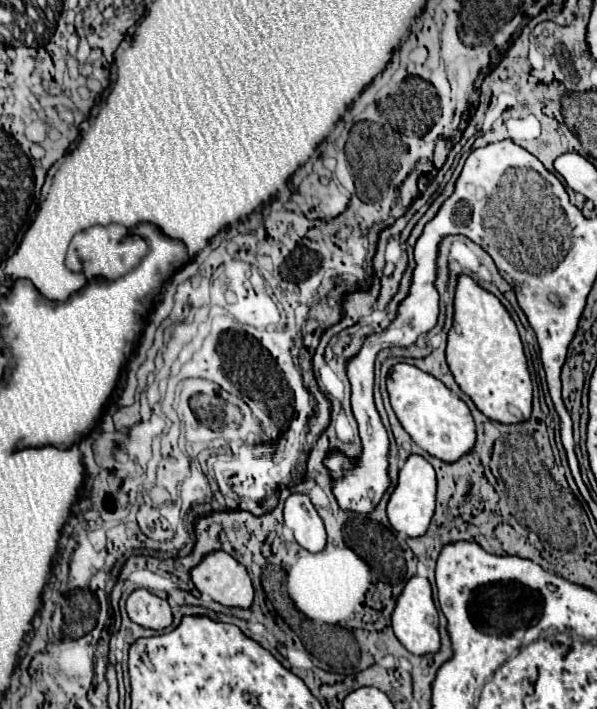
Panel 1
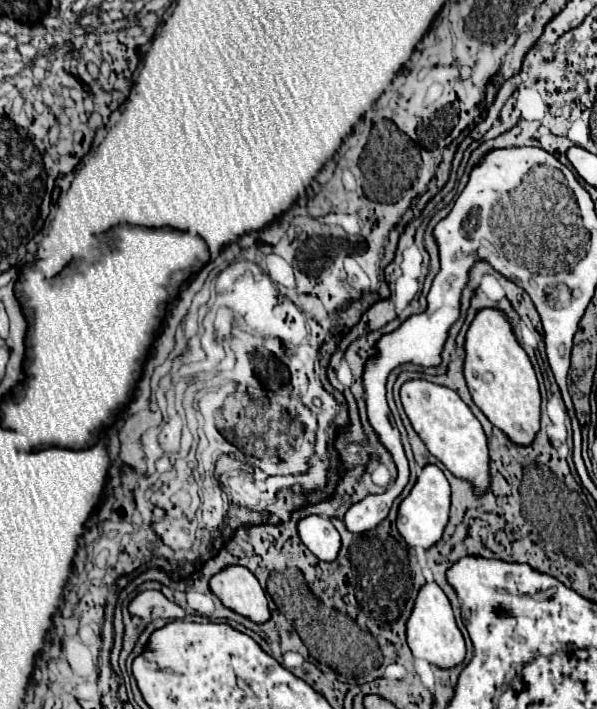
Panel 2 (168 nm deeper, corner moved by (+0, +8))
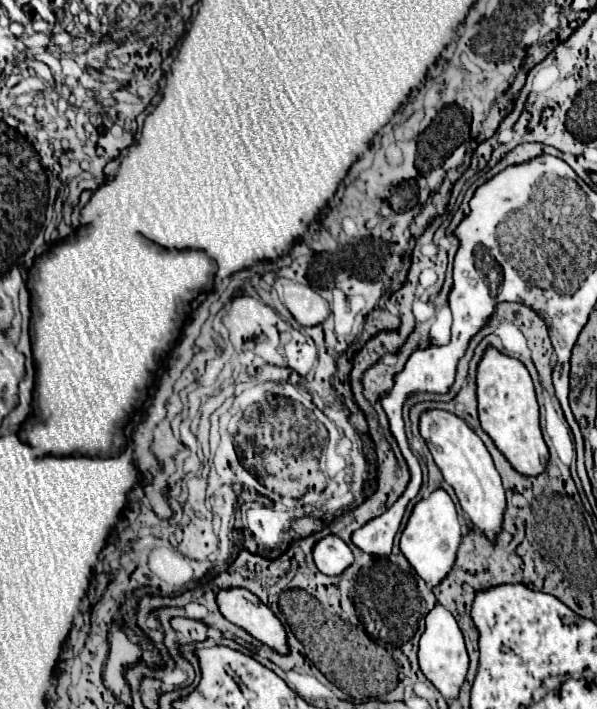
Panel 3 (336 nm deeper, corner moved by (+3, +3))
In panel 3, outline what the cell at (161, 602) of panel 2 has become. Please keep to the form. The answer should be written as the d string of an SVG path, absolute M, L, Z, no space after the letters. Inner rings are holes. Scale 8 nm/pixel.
M172 618L170 620L172 628L176 632L180 632L188 642L202 642L206 640L206 626L198 620L190 620L190 618Z

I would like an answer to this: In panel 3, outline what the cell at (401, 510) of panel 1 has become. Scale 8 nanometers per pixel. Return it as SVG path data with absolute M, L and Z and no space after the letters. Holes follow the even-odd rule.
M436 488L434 492L430 492L430 496L422 498L412 508L408 524L400 536L400 550L412 564L412 568L418 572L418 576L426 580L428 586L436 586L450 572L460 538L462 538L462 526L456 514L456 506L452 498L446 494L446 490Z

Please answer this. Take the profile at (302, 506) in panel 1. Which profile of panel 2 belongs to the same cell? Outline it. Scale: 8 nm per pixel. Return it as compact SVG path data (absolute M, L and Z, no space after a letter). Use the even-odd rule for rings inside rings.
M311 515L297 525L301 541L307 545L307 549L321 561L333 563L341 549L341 537L339 531L333 527L331 519Z

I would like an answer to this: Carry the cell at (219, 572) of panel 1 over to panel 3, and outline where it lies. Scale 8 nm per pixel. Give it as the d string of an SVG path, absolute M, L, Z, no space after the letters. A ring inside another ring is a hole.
M226 588L216 594L216 604L226 620L244 628L256 640L280 654L288 652L286 632L274 612L246 588Z

